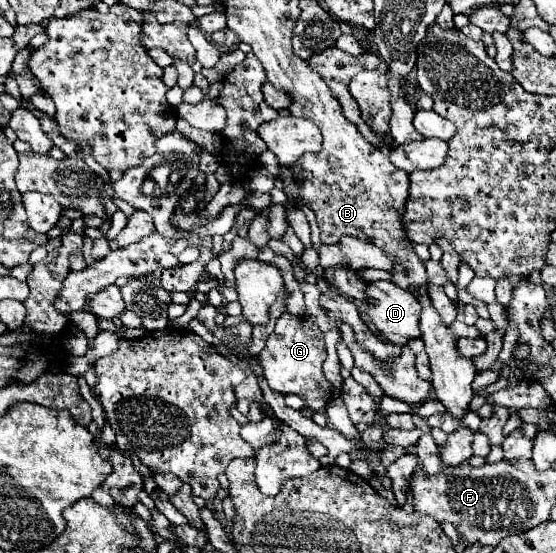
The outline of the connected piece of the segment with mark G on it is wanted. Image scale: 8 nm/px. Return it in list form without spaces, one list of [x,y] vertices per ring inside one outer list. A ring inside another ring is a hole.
[[[282,313],[276,321],[274,331],[266,339],[266,347],[256,357],[264,369],[268,385],[278,393],[294,393],[304,399],[306,407],[312,411],[322,411],[330,401],[330,383],[324,377],[322,363],[326,359],[324,335],[320,327],[310,317],[296,317]]]

